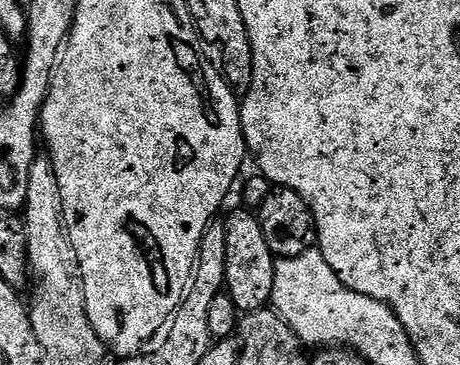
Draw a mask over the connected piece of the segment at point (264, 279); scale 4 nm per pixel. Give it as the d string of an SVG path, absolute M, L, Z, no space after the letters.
M239 208L225 219L228 232L228 260L226 261L225 293L232 296L236 308L243 315L251 314L253 310L264 310L271 305L272 280L274 279L274 264L276 257L269 250L261 228L259 215L253 209Z

